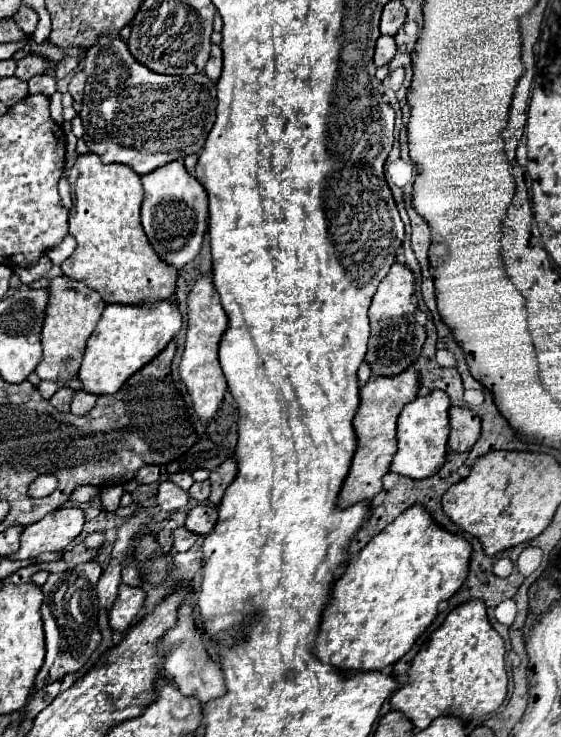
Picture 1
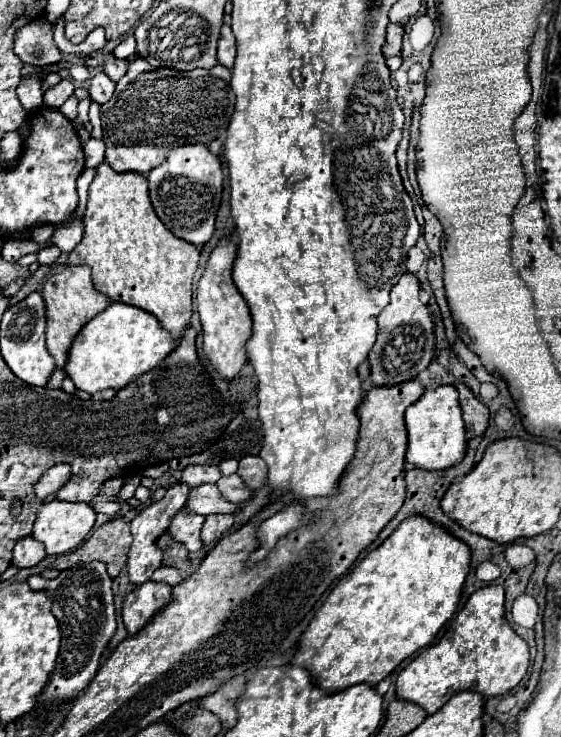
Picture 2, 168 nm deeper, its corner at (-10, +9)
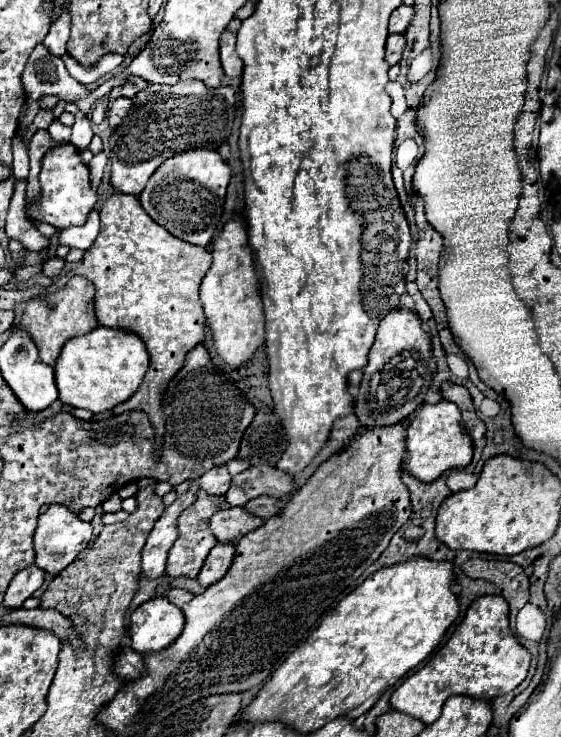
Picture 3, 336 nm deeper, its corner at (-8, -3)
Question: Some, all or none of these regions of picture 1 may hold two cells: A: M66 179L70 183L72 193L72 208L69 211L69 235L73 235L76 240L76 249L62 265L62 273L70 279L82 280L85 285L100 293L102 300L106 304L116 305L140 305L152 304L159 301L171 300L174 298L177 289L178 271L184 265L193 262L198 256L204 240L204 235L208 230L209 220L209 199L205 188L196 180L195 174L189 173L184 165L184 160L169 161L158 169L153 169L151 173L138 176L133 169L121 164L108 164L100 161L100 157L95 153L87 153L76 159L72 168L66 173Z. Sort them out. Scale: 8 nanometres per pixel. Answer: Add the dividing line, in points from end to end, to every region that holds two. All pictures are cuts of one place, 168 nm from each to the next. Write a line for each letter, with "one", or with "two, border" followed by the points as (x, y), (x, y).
A: two, border (141, 176), (141, 226), (157, 255), (167, 264), (171, 264), (178, 270)

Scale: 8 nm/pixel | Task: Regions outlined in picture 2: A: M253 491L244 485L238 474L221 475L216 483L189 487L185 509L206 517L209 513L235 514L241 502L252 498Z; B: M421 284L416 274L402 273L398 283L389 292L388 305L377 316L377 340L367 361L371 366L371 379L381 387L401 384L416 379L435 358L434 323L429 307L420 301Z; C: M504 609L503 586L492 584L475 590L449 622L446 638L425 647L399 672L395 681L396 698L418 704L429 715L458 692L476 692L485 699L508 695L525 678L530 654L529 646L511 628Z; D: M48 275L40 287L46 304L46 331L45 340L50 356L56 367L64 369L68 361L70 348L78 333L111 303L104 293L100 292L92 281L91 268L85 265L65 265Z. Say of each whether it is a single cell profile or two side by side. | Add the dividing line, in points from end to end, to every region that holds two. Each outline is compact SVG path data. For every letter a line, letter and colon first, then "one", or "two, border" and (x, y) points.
A: two, border (215, 483), (217, 490), (226, 499), (234, 503), (240, 503)
B: one
C: one
D: one

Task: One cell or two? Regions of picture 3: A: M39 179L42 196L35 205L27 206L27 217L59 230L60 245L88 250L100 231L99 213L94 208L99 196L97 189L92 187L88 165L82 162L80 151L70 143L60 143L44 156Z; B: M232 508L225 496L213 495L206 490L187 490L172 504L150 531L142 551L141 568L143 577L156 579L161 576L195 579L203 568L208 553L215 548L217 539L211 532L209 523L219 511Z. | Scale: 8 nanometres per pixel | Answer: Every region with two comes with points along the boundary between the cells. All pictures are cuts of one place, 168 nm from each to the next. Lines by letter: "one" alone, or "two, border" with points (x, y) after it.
A: two, border (94, 211), (82, 225), (66, 227), (60, 231)
B: two, border (197, 493), (195, 501), (178, 518), (178, 534), (167, 553), (165, 575)

